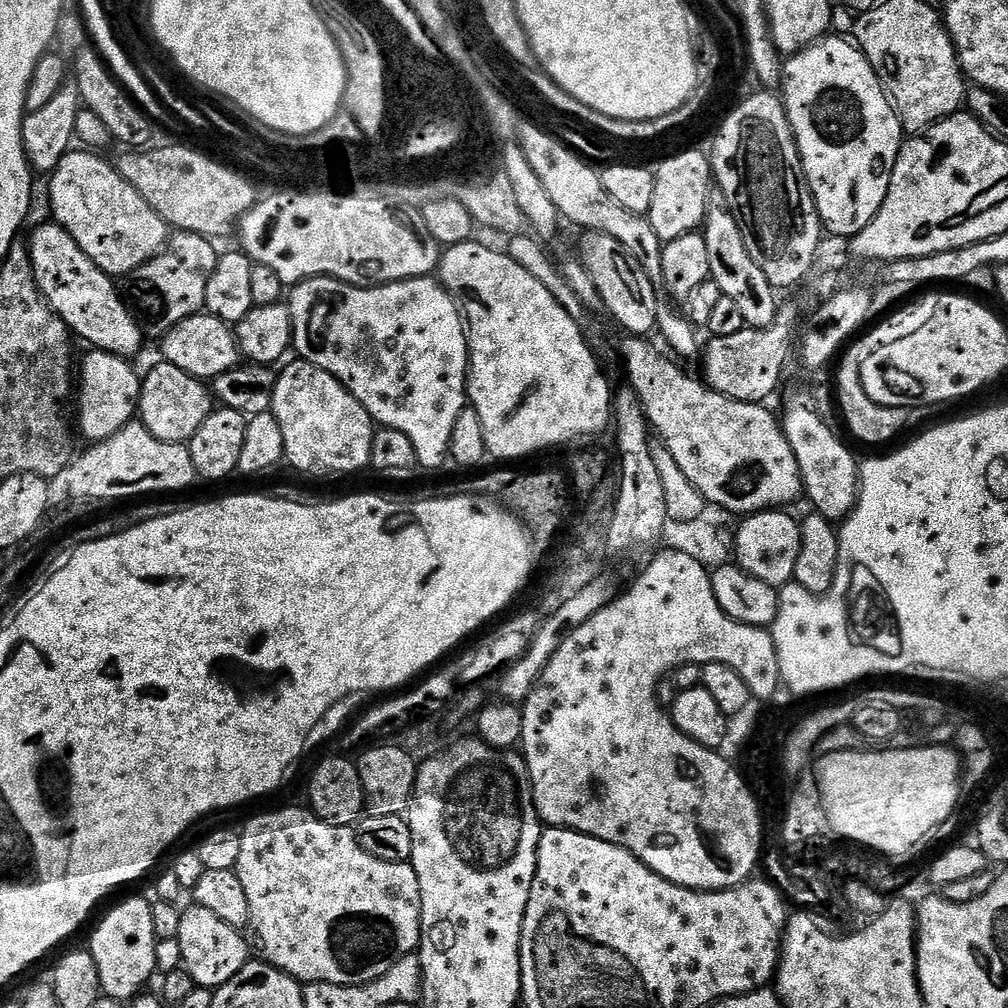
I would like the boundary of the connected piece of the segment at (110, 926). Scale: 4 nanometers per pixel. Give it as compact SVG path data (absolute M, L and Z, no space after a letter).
M132 896L112 908L104 921L92 932L90 951L94 966L98 966L100 991L109 1000L131 1002L145 991L151 976L157 975L154 922L150 919L151 903L140 896Z

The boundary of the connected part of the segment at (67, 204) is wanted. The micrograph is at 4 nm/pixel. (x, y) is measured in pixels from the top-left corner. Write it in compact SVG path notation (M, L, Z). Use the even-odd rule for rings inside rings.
M70 150L50 173L48 200L52 203L51 219L61 224L74 242L108 276L119 278L135 273L160 253L168 242L169 225L126 182L111 163L92 152Z

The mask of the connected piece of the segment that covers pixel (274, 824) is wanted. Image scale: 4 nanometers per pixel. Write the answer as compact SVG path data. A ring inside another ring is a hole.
M280 808L277 812L264 812L256 816L240 832L242 851L238 853L238 862L234 871L246 890L246 898L250 901L250 918L246 929L246 939L251 951L256 952L263 963L282 970L305 984L337 984L338 986L358 986L366 982L374 982L394 966L402 958L413 955L420 947L420 891L418 890L418 874L414 874L411 863L386 862L382 858L374 858L367 852L355 831L351 827L343 828L327 824L317 818L316 813L304 808Z

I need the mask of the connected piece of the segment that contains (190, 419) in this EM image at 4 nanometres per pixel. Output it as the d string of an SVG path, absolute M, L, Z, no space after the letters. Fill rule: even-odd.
M159 362L148 373L143 373L140 382L138 420L162 442L187 444L194 438L198 426L214 410L214 396L203 379L194 377L167 362Z

